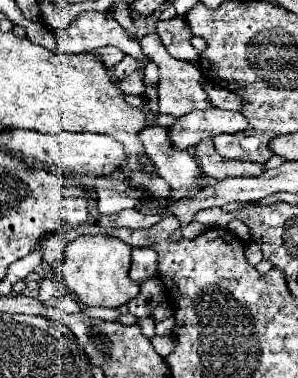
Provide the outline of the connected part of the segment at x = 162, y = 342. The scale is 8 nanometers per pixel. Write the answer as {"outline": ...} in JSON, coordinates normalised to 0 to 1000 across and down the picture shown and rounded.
{"outline":[[[513,889],[513,894],[507,894],[507,910],[513,910],[513,921],[527,926],[527,937],[547,942],[547,947],[554,947],[560,937],[574,937],[581,921],[587,921],[581,889]]]}

